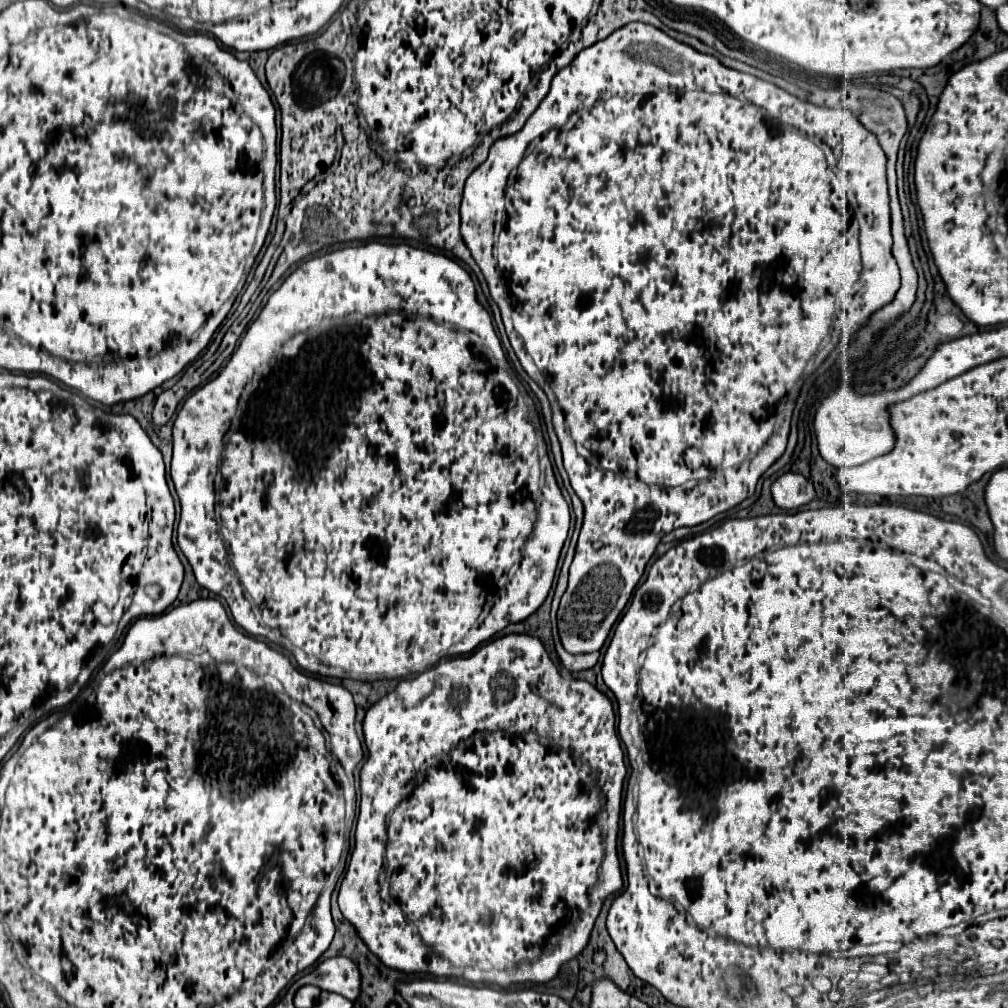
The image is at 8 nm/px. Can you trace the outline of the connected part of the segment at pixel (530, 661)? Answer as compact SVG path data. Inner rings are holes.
M510 634L510 636L502 636L498 640L492 640L484 646L480 646L476 652L468 654L468 656L456 656L456 658L448 658L442 660L440 664L436 664L432 670L418 674L416 678L410 680L402 680L394 694L386 694L380 702L376 702L364 718L364 740L368 746L368 760L362 766L360 772L360 810L358 810L358 820L356 820L356 848L352 852L348 870L344 874L344 880L340 884L340 894L338 894L338 904L340 910L344 914L344 918L348 922L352 922L360 934L360 938L364 940L364 944L388 966L400 972L424 972L424 974L434 974L434 976L468 976L470 982L486 982L486 984L498 984L498 986L510 986L514 982L550 982L560 966L568 960L572 960L574 956L578 956L578 952L582 952L582 948L588 944L590 932L594 928L594 920L602 908L602 902L608 894L618 892L622 888L622 874L620 874L620 860L616 854L616 836L618 836L618 820L620 820L620 800L622 800L622 784L626 778L626 766L624 766L624 754L622 754L622 746L620 740L616 736L614 730L614 710L612 710L612 702L598 692L592 684L584 682L584 680L564 680L560 676L560 672L556 670L556 666L552 664L548 652L544 650L542 642L534 636L526 636L526 634Z

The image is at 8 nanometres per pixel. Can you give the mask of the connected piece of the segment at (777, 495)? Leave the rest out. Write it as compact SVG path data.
M786 472L774 480L772 498L778 508L794 510L808 504L814 498L814 486L802 474Z

